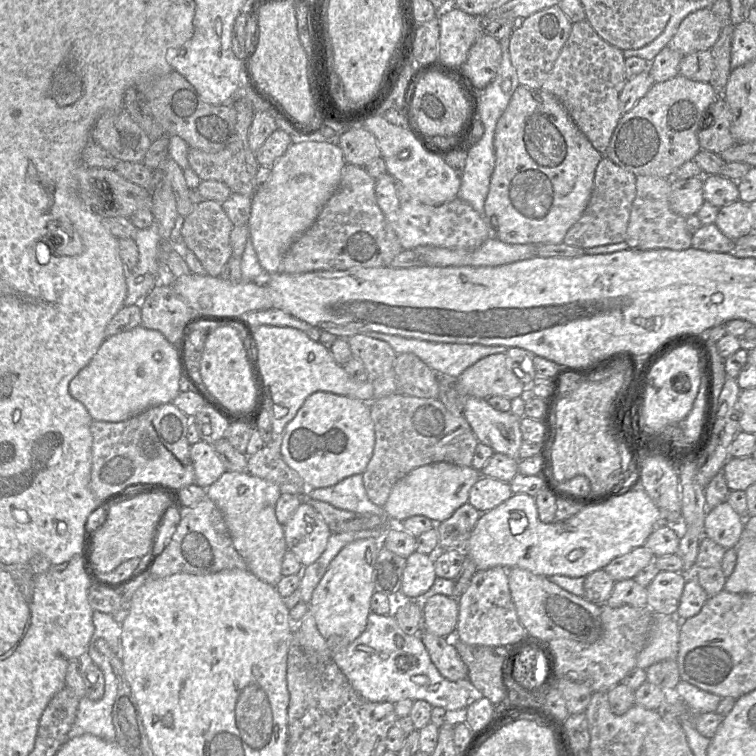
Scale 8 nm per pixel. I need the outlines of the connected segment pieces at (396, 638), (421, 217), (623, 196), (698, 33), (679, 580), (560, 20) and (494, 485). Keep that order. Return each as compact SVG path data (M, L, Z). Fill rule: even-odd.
M370 612L363 633L333 657L334 662L347 677L354 690L370 702L397 703L402 699L425 700L432 707L442 707L455 711L466 705L473 685L470 681L450 681L443 677L433 664L430 655L419 635L408 635L398 625L392 614L379 615Z
M389 173L375 180L377 204L405 250L413 250L418 246L475 250L490 237L484 217L458 197L441 205L427 205L412 196L405 186Z
M603 157L595 171L589 203L580 219L566 233L563 243L581 249L589 249L625 241L635 196L636 176Z
M709 8L689 14L680 24L667 46L683 56L711 50L719 39L724 23Z
M659 571L646 587L647 606L654 614L675 615L687 573Z
M559 5L542 9L518 21L509 36L509 52L521 85L531 89L542 87L567 41L571 29L572 23Z
M481 475L470 489L468 503L480 513L484 513L500 505L512 495L509 483Z

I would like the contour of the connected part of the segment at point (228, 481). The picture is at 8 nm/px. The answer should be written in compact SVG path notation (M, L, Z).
M226 471L206 489L206 495L222 512L233 545L251 571L260 580L277 586L284 554L288 550L284 525L276 517L276 503L281 495L278 485L248 472Z

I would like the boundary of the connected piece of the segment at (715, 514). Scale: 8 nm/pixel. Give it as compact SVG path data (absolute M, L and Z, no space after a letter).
M727 501L709 508L704 519L704 536L723 548L736 548L743 538L744 520Z

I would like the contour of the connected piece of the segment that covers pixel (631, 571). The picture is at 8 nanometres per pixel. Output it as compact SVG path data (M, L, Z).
M646 547L633 549L625 555L614 558L603 569L617 582L633 579L639 571L646 567L655 555Z

